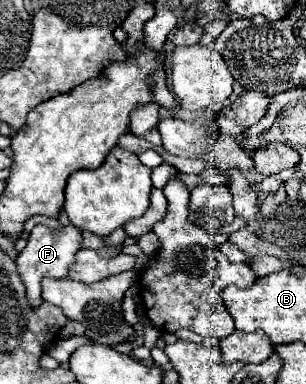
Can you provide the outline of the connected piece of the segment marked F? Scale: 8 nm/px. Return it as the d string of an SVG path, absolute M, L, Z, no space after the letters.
M36 226L30 232L28 244L16 260L16 270L20 272L20 276L24 280L28 304L32 304L32 308L38 308L42 304L42 296L40 296L42 278L66 278L68 276L68 266L74 262L74 256L80 250L80 240L82 240L82 234L76 226L66 226L64 230Z

